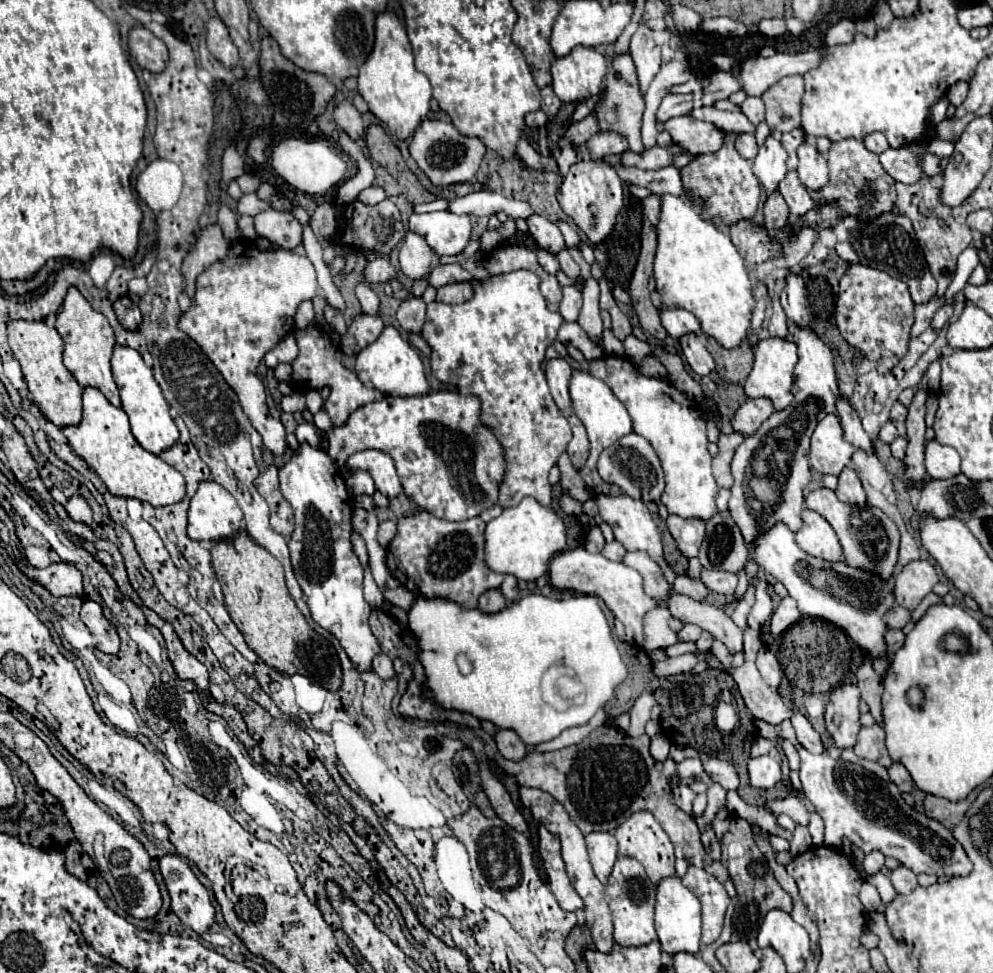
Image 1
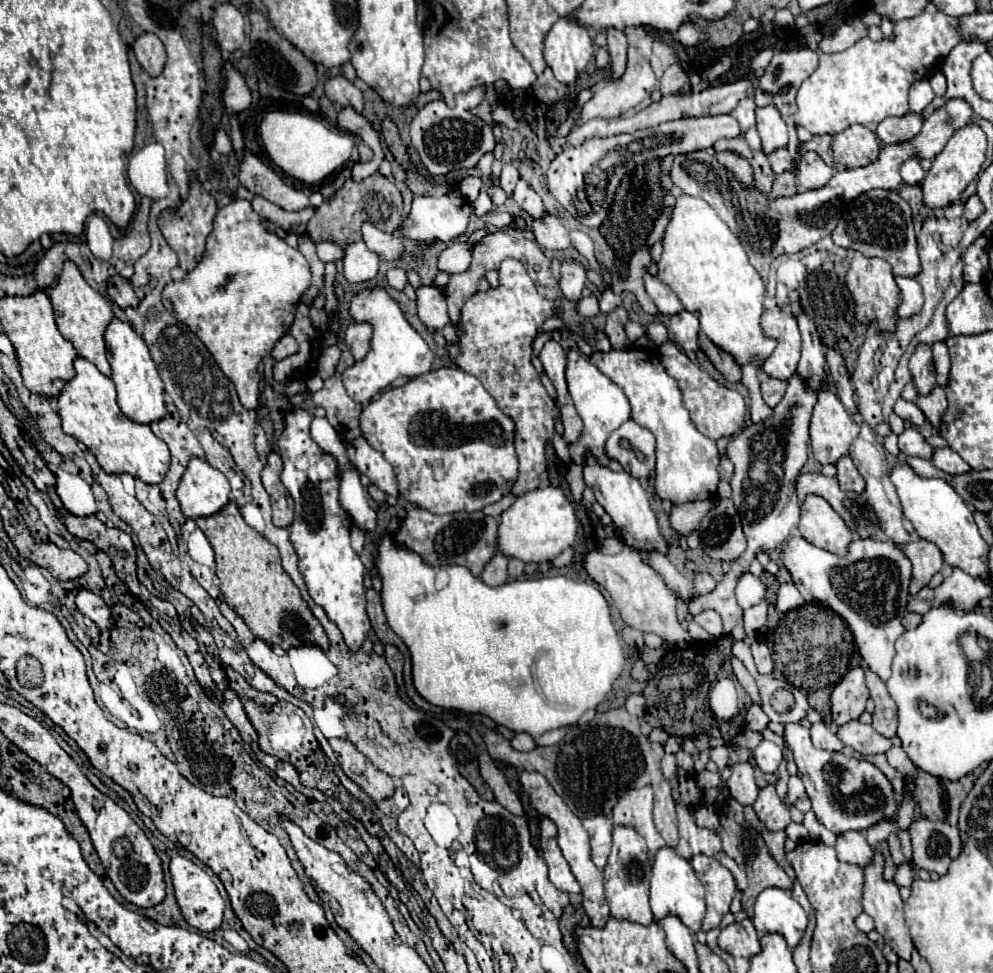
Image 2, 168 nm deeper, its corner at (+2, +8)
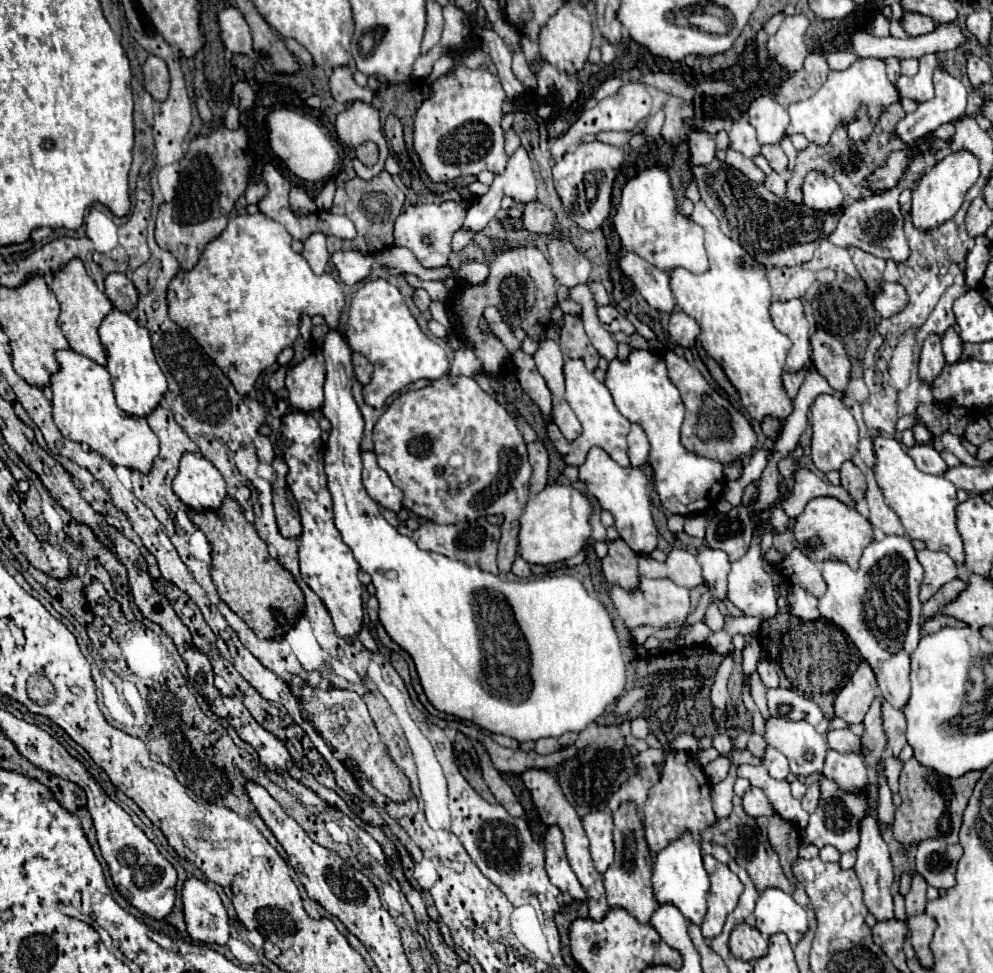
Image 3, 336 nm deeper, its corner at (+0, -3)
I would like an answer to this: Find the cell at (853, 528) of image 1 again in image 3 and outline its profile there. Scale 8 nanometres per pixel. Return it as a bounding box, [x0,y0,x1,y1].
[777,468,853,518]

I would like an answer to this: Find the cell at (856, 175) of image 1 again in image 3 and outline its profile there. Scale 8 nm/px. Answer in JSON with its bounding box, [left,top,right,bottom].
[849,106,873,142]

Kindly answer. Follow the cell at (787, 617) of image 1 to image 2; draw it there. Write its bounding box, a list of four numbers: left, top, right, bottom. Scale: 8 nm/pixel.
[777,583,805,611]

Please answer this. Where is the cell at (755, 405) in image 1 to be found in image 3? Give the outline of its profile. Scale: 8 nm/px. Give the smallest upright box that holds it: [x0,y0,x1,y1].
[783,368,809,400]

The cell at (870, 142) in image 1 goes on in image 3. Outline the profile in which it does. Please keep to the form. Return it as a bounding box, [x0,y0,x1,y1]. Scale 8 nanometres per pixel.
[897,68,967,142]

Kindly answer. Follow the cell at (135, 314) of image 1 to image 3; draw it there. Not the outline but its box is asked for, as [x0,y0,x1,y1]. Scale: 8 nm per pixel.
[105,274,137,312]

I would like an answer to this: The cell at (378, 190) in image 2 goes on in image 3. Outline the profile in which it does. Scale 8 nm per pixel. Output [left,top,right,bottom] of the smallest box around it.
[327,170,405,256]

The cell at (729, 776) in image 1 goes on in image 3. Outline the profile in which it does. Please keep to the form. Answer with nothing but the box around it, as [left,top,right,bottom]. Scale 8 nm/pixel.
[743,788,775,818]

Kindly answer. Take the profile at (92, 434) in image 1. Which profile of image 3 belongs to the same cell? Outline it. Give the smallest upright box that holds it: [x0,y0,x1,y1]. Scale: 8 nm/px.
[49,348,159,472]

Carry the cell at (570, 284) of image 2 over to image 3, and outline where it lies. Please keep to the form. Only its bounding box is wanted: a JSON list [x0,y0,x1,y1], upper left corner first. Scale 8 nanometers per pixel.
[547,238,591,288]

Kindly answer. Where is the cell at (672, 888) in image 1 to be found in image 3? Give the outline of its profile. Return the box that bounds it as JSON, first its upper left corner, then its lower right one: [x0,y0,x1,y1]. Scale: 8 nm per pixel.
[653,830,709,924]

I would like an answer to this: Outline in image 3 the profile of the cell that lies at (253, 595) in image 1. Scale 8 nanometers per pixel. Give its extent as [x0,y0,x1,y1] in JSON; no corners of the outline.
[187,498,305,638]

